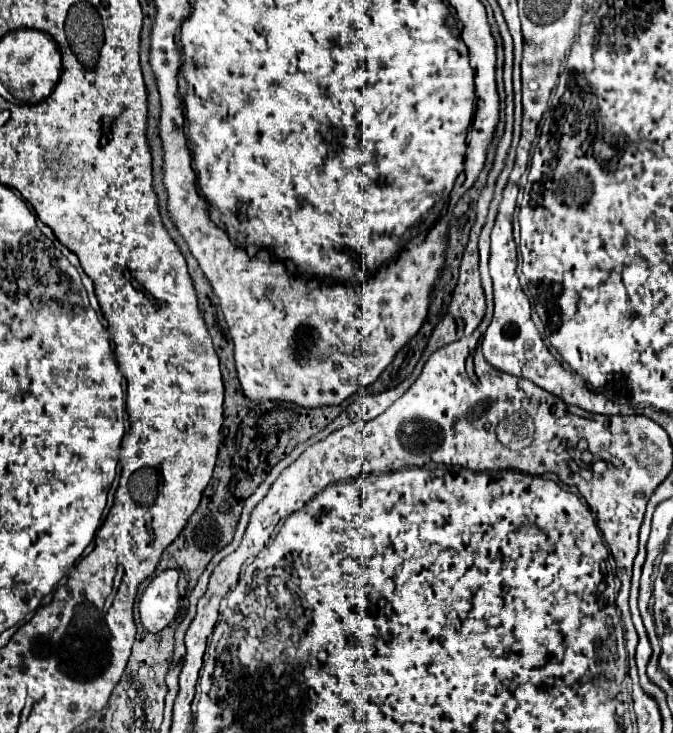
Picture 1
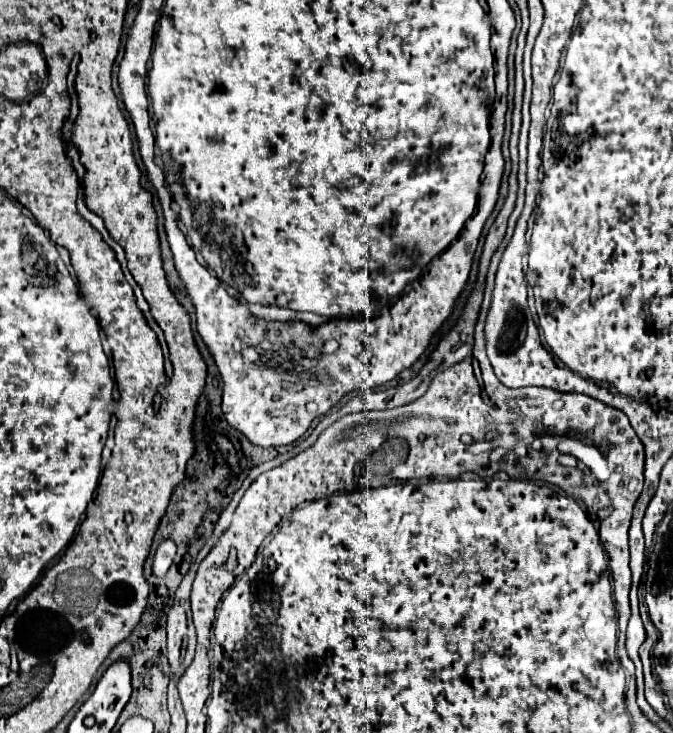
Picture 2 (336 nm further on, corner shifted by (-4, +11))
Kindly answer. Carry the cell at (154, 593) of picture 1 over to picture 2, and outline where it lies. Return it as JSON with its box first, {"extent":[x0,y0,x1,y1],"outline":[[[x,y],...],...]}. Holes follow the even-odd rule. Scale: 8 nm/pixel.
{"extent":[153,539,175,577],"outline":[[[165,539],[157,547],[157,553],[155,553],[155,559],[153,559],[153,575],[155,577],[163,577],[169,571],[173,559],[175,559],[175,543],[171,539]]]}

